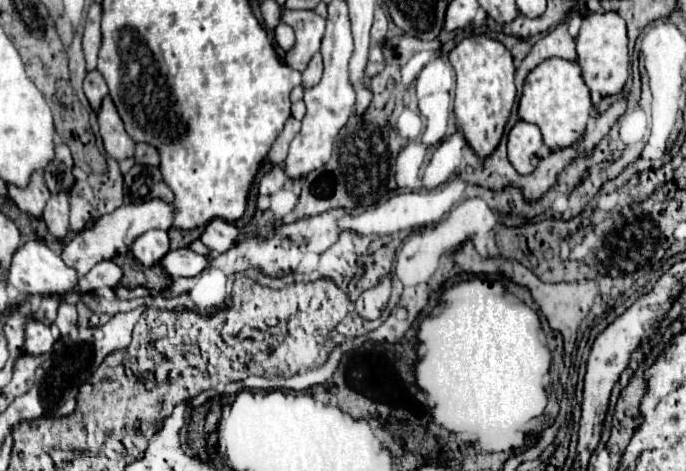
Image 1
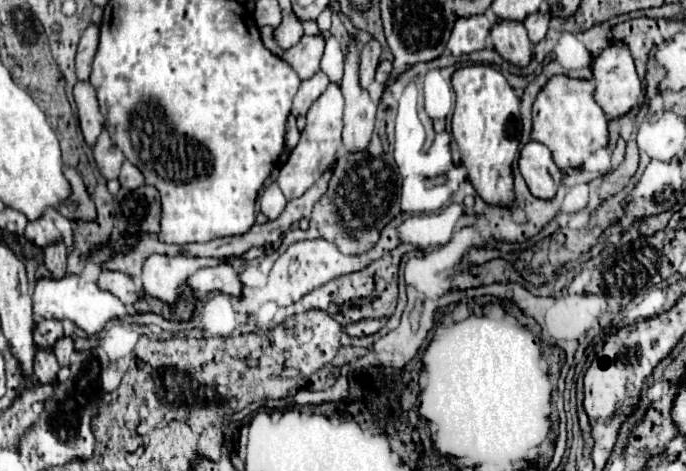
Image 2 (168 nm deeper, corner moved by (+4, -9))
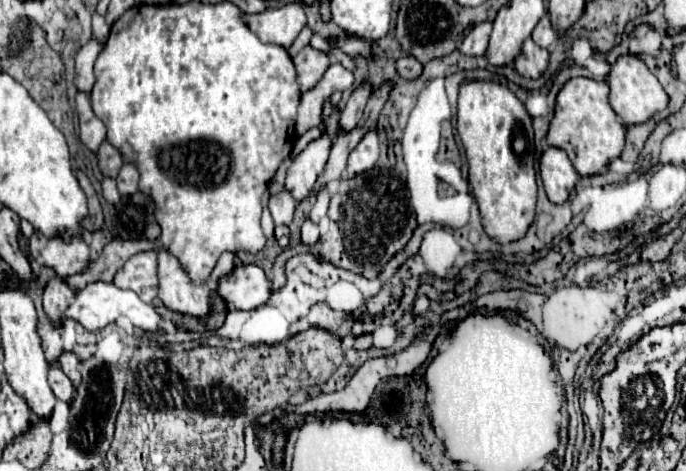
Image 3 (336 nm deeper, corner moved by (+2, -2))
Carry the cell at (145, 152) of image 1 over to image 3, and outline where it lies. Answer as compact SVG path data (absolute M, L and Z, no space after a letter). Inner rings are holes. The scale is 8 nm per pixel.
M125 163L125 165L121 167L121 171L119 171L119 177L117 177L119 193L131 197L133 193L137 193L137 183L139 183L139 173L137 173L135 165Z

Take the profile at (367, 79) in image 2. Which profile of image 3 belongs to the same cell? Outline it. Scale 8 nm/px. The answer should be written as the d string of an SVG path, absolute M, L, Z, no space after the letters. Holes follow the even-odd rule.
M369 83L361 85L359 89L353 91L353 95L347 101L347 107L341 111L341 117L339 117L341 125L339 125L337 133L349 133L351 129L357 127L357 123L363 117L363 109L365 109L365 103L367 103L369 95L371 95L371 85Z

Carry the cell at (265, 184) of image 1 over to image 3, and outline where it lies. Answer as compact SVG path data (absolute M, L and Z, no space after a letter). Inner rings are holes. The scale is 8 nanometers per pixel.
M281 191L279 195L271 195L269 199L269 211L271 211L275 225L289 225L293 221L295 207L297 203L289 195L289 191Z

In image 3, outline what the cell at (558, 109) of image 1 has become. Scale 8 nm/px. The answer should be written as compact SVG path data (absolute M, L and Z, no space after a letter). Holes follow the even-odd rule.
M575 77L567 81L557 95L555 117L547 133L547 143L563 149L581 177L591 177L605 171L613 159L621 157L625 149L625 129L627 127L609 105L609 85L605 81Z

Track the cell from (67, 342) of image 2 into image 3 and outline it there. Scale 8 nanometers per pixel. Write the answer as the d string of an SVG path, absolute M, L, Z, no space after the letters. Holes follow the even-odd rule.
M63 353L61 359L59 359L59 365L61 365L63 373L65 373L65 375L73 381L73 385L77 387L77 385L81 383L81 375L79 375L79 369L77 369L79 359L77 359L73 353Z

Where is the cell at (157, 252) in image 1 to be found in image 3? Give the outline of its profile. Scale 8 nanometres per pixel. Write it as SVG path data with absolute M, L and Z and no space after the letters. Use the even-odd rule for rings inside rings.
M159 251L159 299L163 301L163 305L169 311L177 311L177 313L185 313L185 315L193 315L193 317L207 317L211 313L211 293L217 291L219 279L227 277L233 271L233 253L223 253L215 271L211 273L209 281L205 285L195 285L189 281L187 273L181 269L179 261L175 255L171 255L169 251Z

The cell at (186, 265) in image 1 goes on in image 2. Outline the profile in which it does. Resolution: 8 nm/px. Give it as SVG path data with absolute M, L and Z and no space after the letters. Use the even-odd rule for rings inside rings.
M219 264L213 268L199 268L195 274L189 276L187 284L201 296L207 292L223 292L231 296L241 294L241 282L237 278L235 268L229 264Z

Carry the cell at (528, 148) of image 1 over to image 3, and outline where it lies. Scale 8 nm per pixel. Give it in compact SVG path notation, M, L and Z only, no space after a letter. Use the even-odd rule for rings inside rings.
M557 147L545 149L539 161L539 169L549 201L557 205L565 203L569 199L569 193L575 189L579 181L579 175L573 169L567 153Z

